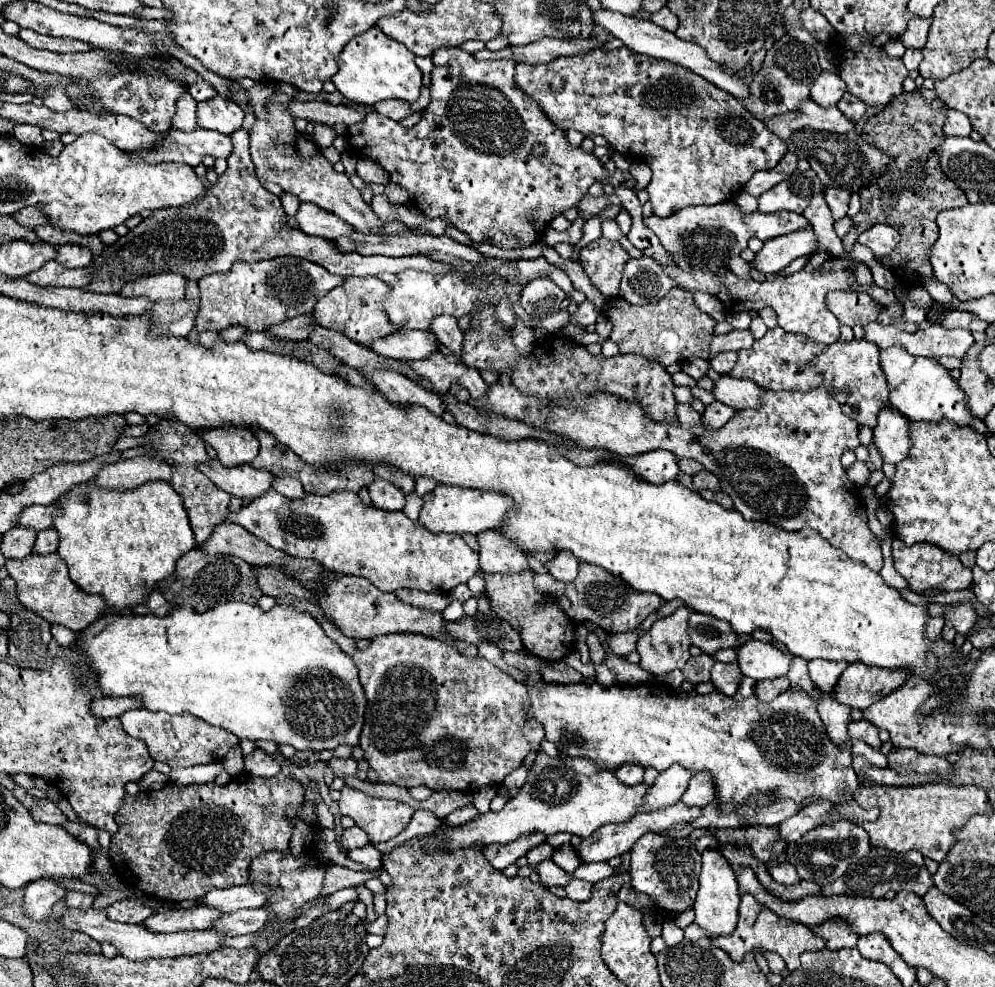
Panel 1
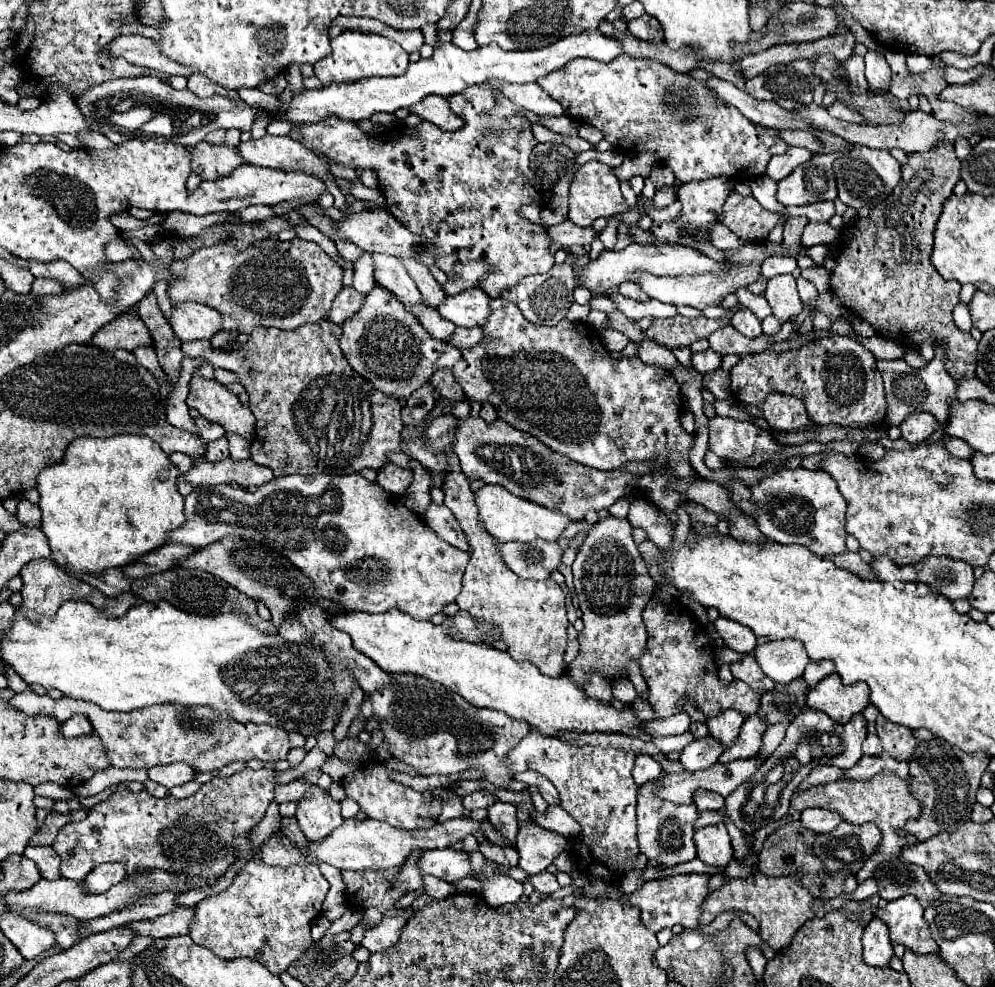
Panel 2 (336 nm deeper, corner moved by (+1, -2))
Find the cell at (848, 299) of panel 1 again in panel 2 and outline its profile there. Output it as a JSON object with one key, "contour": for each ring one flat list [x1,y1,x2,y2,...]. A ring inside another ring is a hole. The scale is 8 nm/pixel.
{"contour":[[936,146,934,150,928,150,928,152,922,152,922,154,910,154,910,156,908,156,908,164,902,166,902,180,900,180,900,184,892,190,890,198,886,198,886,202,884,202,882,206,876,206,876,208,870,212,868,218,858,218,858,220,854,220,854,224,848,224,848,226,844,228,844,248,842,248,838,260,836,260,834,272,832,272,832,276,830,276,830,288,832,288,832,292,840,298,842,306,846,306,846,308,852,310,854,314,858,314,862,320,866,320,866,322,876,330,878,336,888,338,888,340,894,340,894,342,898,342,902,348,920,348,924,342,932,342,934,346,944,344,944,352,946,352,944,368,946,368,946,372,948,372,956,382,968,380,968,378,974,376,974,370,976,370,976,344,978,344,978,342,976,342,968,332,962,332,962,330,958,330,958,328,954,326,952,308,960,302,960,284,954,282,954,280,944,280,944,278,934,270,934,266,932,266,932,262,930,262,930,254,932,254,932,240,934,240,934,236,932,236,934,224,938,222,940,210,942,210,946,198,952,194,952,190,954,190,954,186,956,186,958,180,960,180,960,160,956,158,952,146]]}

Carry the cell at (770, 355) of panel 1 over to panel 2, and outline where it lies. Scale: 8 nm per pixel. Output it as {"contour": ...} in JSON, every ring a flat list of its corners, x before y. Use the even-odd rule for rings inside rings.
{"contour":[[836,336,804,344,788,352,760,352,744,356,730,372,732,394,750,406,762,406,768,394,780,392,804,400,814,424,838,424,850,428,878,426,884,422,886,398,876,358,852,338]]}

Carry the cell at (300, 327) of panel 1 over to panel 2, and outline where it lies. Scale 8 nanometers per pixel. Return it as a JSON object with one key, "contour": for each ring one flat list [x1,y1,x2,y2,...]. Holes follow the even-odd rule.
{"contour":[[352,286,350,288,344,288,338,298,334,298,334,306,330,310,330,322,334,324,342,324,346,322,348,318,352,318,360,308,362,308,362,302,364,302,364,294,356,292]]}

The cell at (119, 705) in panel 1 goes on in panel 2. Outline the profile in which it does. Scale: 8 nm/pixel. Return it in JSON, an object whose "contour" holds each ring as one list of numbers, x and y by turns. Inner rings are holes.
{"contour":[[72,716,70,720,62,722,60,724,60,734,64,734,66,738,76,738,76,736,84,736,84,734,90,734,92,732,92,726,90,726,90,720,86,716]]}

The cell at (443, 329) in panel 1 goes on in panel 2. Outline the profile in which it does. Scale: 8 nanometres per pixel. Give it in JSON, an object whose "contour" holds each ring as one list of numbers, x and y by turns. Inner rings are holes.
{"contour":[[374,254,374,278,380,286,388,288,392,294,396,294,404,304,422,304,422,296,418,294,418,288,410,274,406,272,404,264,386,254]]}

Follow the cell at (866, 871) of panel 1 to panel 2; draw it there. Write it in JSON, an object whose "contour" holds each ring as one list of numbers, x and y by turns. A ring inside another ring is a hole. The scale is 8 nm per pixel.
{"contour":[[898,856,890,858,890,862,882,862,874,878,878,882,878,894,886,902,912,894,924,908,928,908,940,896,938,888,920,866,906,864]]}

